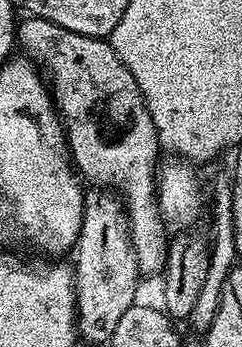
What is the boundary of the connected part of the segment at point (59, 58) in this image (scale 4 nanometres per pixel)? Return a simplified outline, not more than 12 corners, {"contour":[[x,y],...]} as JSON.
{"contour":[[16,25],[77,172],[122,188],[139,270],[165,270],[158,132],[109,40]]}

